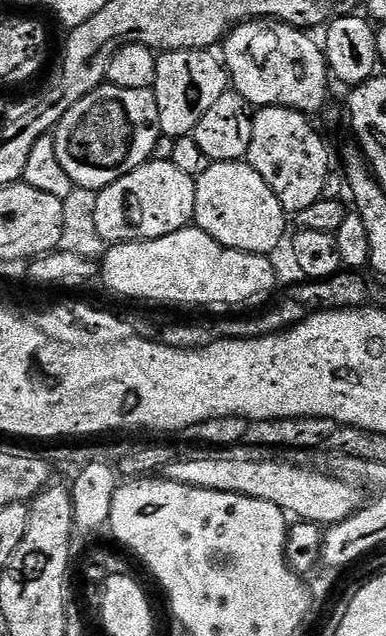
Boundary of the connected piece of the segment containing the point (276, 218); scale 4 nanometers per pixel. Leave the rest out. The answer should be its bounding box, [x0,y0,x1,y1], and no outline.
[194,162,288,256]

